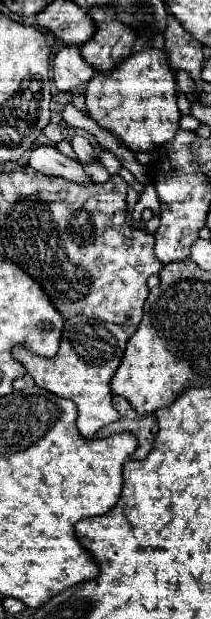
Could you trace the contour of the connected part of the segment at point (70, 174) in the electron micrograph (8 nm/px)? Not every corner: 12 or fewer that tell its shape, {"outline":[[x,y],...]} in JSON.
{"outline":[[51,145],[29,151],[29,167],[45,175],[91,183],[79,161]]}

